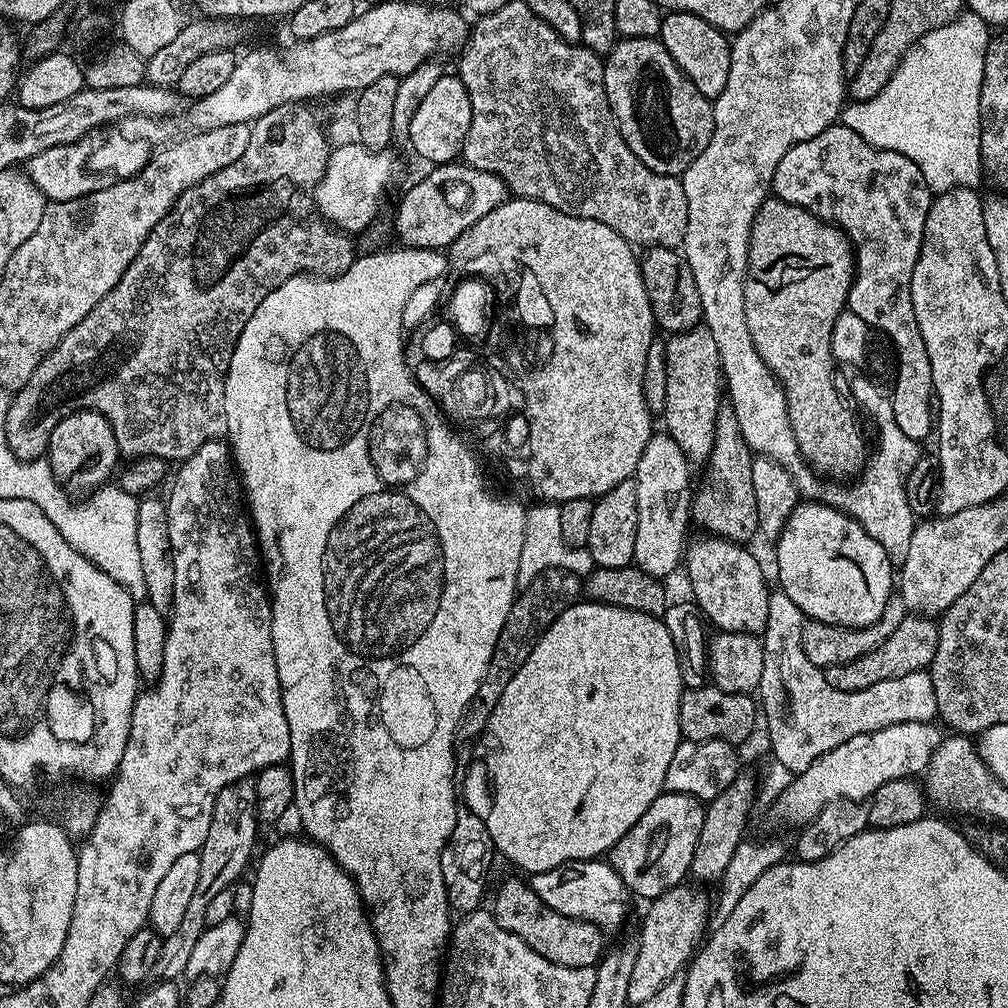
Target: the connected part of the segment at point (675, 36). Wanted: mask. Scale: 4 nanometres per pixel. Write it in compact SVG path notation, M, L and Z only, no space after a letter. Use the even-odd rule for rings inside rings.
M668 12L660 21L658 39L670 58L674 58L676 65L686 74L686 78L694 82L694 86L707 100L715 102L722 90L726 90L726 78L730 78L732 46L725 33L689 12Z

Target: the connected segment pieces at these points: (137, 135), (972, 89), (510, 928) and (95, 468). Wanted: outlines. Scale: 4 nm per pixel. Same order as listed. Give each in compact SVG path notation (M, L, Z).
M127 116L116 124L107 125L95 132L87 132L78 142L70 142L66 146L52 146L50 150L42 150L42 154L34 154L34 158L26 161L26 175L38 186L45 201L66 202L74 198L82 198L86 194L94 194L94 190L106 190L106 186L114 186L118 182L137 176L147 166L157 151L169 143L168 128L163 119L154 116Z
M967 10L961 12L955 20L951 20L946 26L938 26L934 30L930 30L900 59L900 64L894 70L890 82L886 82L886 86L882 86L882 90L878 94L874 94L874 98L849 103L843 109L843 124L850 130L857 132L862 138L866 138L866 142L870 142L870 146L878 146L882 150L894 150L898 154L910 158L910 162L914 162L914 166L918 166L922 178L926 178L926 186L933 194L954 190L955 188L976 188L979 185L980 172L982 173L982 161L980 158L980 91L982 90L984 63L986 62L986 50L988 49L989 39L989 24Z
M508 880L496 892L496 901L490 905L490 911L495 916L498 926L526 942L542 958L554 962L558 966L571 968L591 968L599 961L605 951L605 933L589 920L570 918L566 914L558 914L558 910L550 910L538 894L534 894L531 883L524 880Z
M85 410L72 412L66 418L62 418L58 426L54 426L50 434L46 459L53 474L56 475L56 480L65 489L73 493L80 492L76 494L87 494L107 485L111 481L108 480L111 476L113 479L114 469L117 467L116 460L121 459L121 454L110 422L106 422L102 414Z

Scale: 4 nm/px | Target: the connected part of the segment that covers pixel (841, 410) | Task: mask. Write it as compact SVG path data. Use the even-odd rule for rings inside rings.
M769 198L762 202L752 223L748 243L748 269L744 279L746 326L750 326L750 338L754 338L762 362L766 362L784 387L790 426L800 453L813 469L825 477L855 477L866 463L860 424L855 414L844 405L832 377L832 331L838 314L845 311L855 266L854 245L836 225L784 200Z

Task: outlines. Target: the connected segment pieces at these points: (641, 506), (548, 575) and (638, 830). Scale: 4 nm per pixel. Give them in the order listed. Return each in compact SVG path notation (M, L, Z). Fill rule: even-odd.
M653 434L642 450L636 467L636 493L638 494L638 531L634 533L632 564L646 574L665 578L685 559L685 547L690 540L688 524L692 520L693 465L688 456L667 434Z
M557 568L538 574L538 578L530 582L530 586L522 589L512 604L510 614L506 618L506 626L502 626L502 634L498 634L498 642L494 646L490 666L482 678L482 686L478 686L478 694L474 694L474 698L468 703L468 709L464 711L464 717L460 719L458 732L461 737L479 737L486 730L486 722L490 722L490 714L494 714L494 706L498 706L502 690L506 690L506 686L514 678L521 659L527 657L536 637L541 636L558 618L558 614L562 614L569 606L577 603L581 596L581 577Z
M663 791L650 802L650 810L622 834L606 859L633 897L641 896L644 902L651 902L685 883L694 846L698 846L698 834L702 834L704 810L705 805L692 796Z

